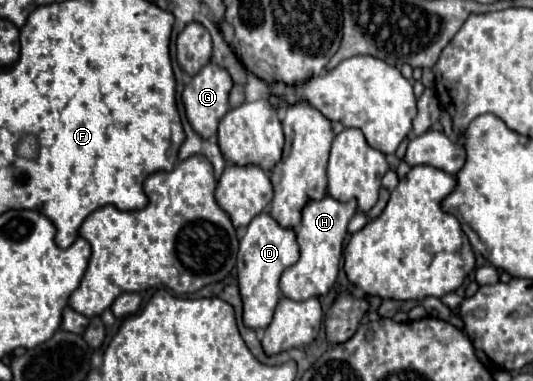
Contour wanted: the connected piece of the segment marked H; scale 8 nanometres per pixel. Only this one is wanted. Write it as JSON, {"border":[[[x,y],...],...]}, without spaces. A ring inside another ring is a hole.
{"border":[[[324,195],[320,201],[308,201],[302,209],[302,221],[296,227],[298,245],[300,245],[300,259],[298,263],[290,265],[280,277],[280,289],[284,297],[294,301],[304,301],[306,297],[320,297],[328,293],[334,285],[340,269],[340,257],[344,249],[344,237],[348,221],[354,217],[358,205],[356,201],[338,201],[330,195]]]}

